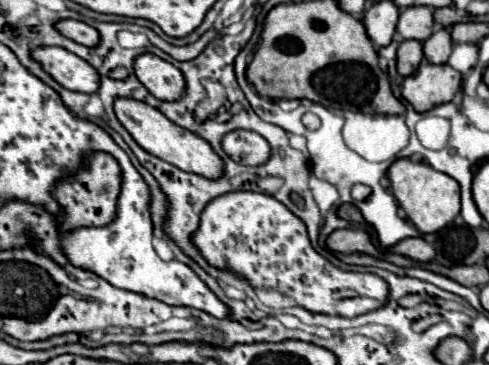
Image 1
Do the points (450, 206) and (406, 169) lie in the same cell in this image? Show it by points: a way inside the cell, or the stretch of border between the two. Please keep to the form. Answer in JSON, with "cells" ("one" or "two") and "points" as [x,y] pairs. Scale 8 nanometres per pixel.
{"cells":"one","points":[[424,194]]}

